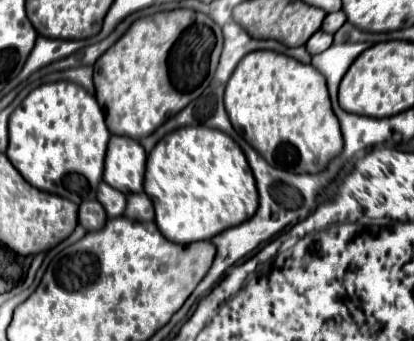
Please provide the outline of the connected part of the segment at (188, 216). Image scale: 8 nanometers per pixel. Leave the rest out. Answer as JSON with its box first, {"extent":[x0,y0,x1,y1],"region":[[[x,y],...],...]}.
{"extent":[145,127,259,243],"region":[[[181,127],[167,133],[149,153],[145,193],[155,207],[155,223],[165,239],[193,243],[211,239],[255,215],[259,197],[241,147],[223,131]]]}

